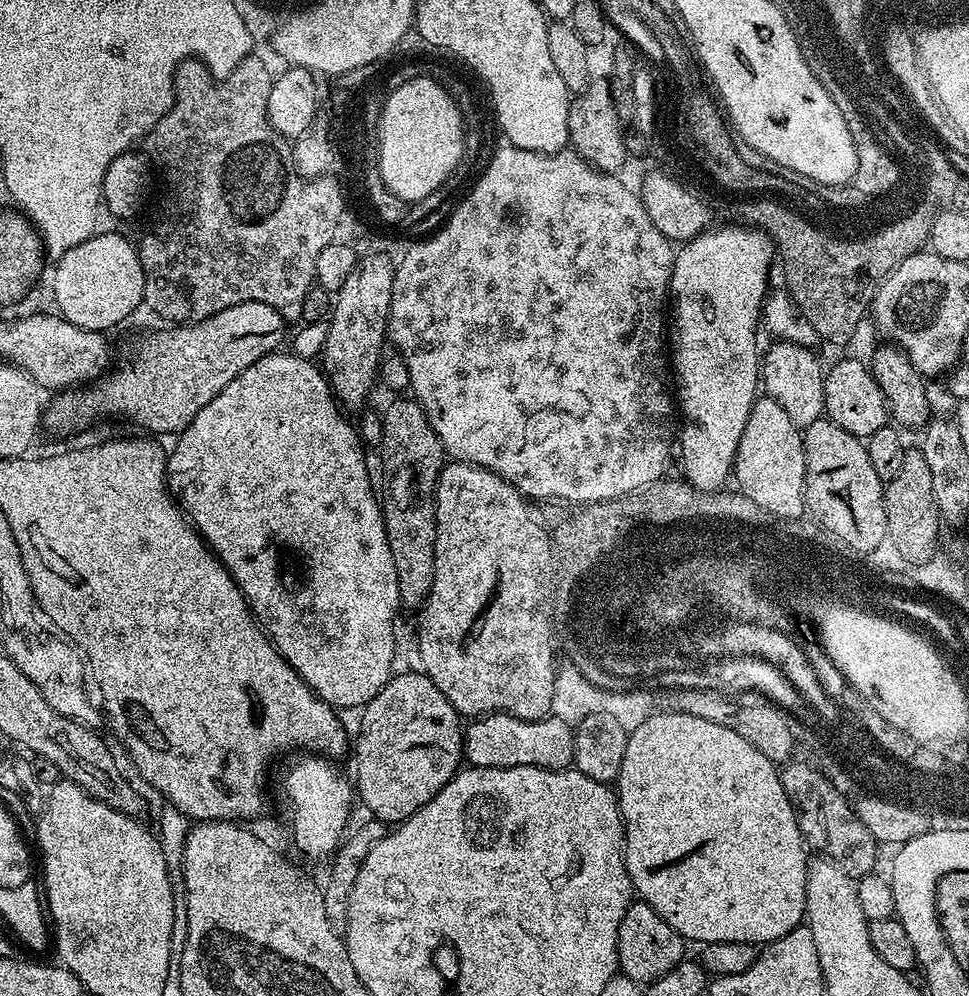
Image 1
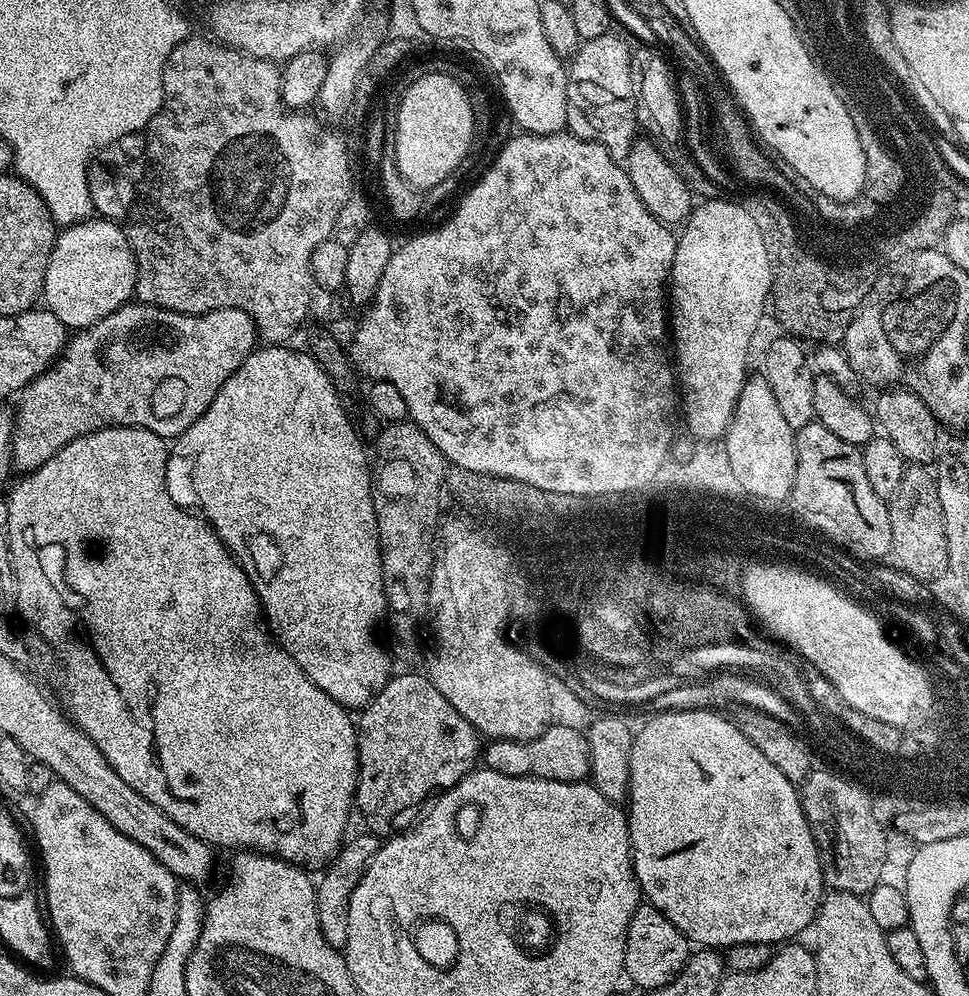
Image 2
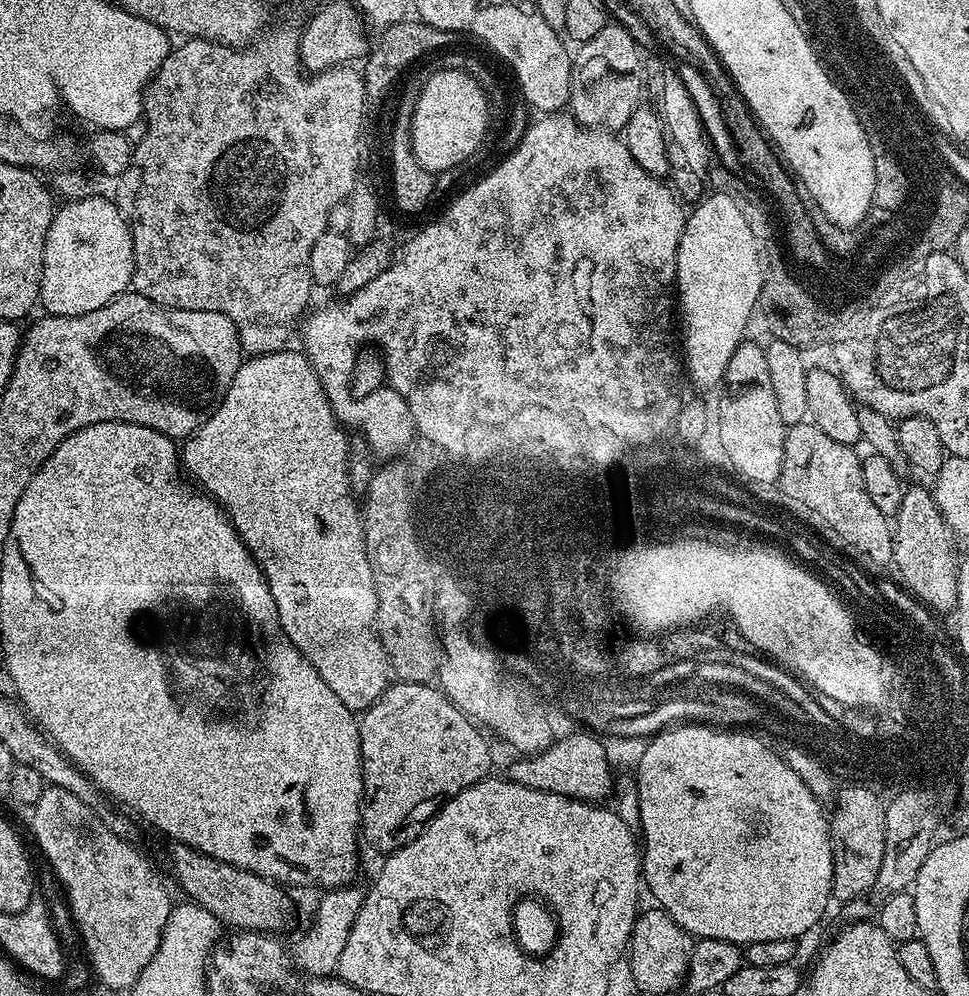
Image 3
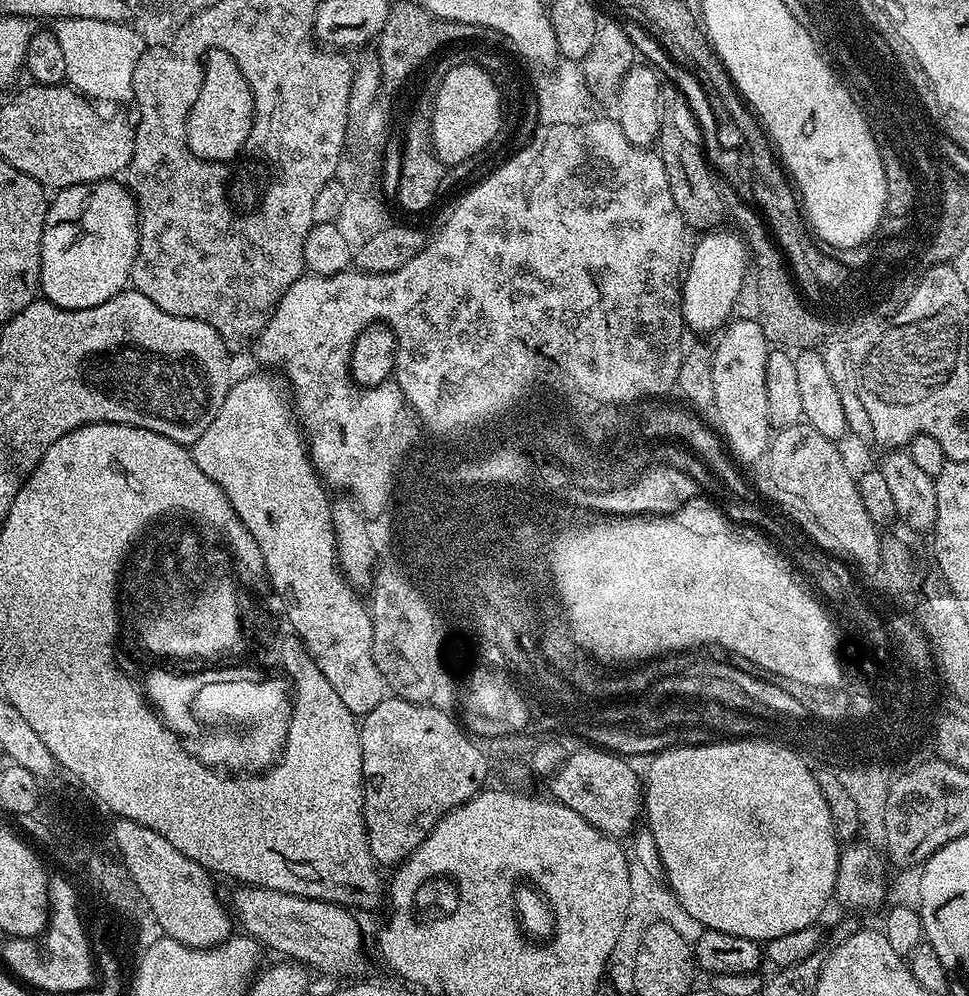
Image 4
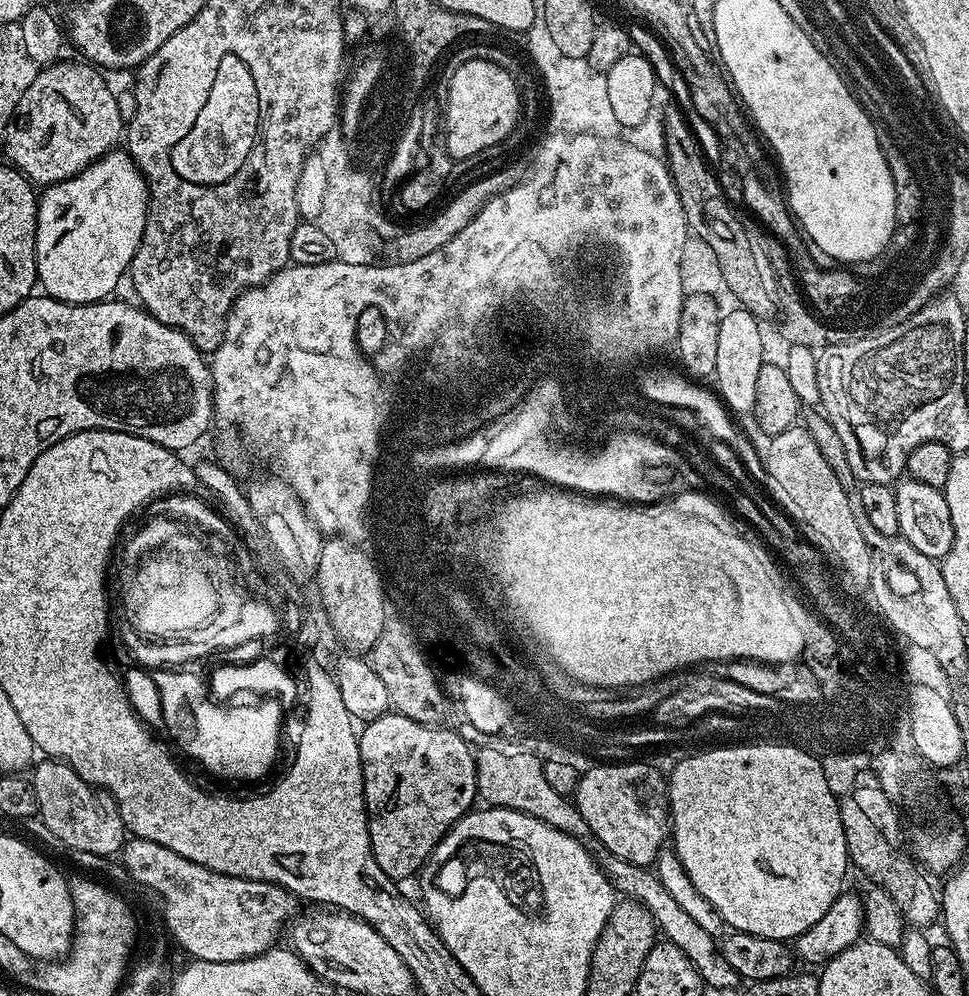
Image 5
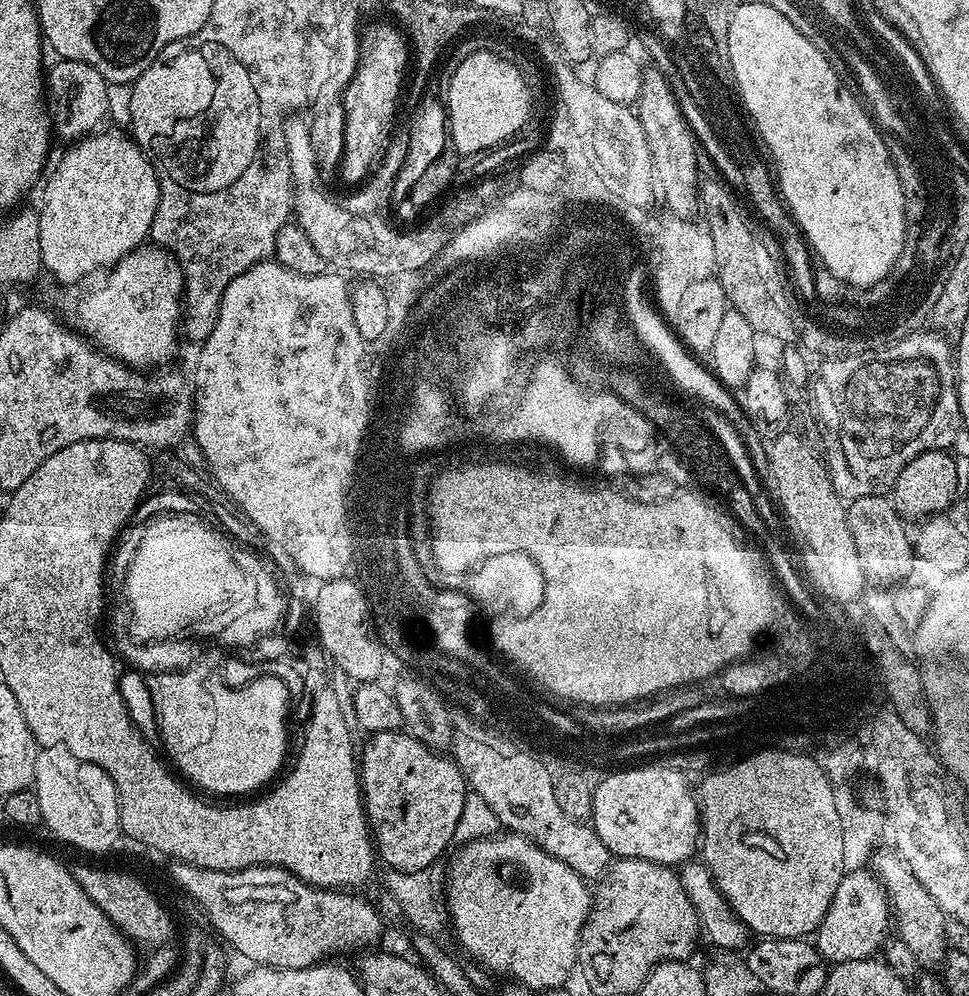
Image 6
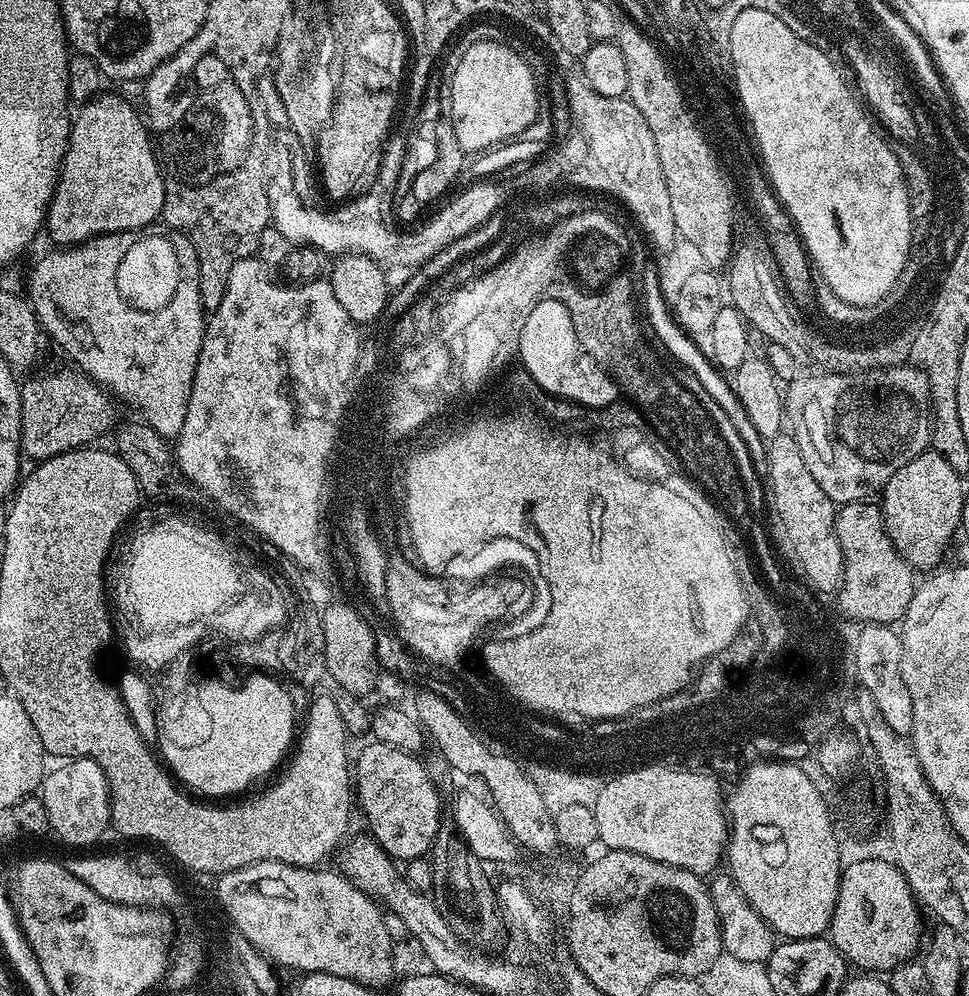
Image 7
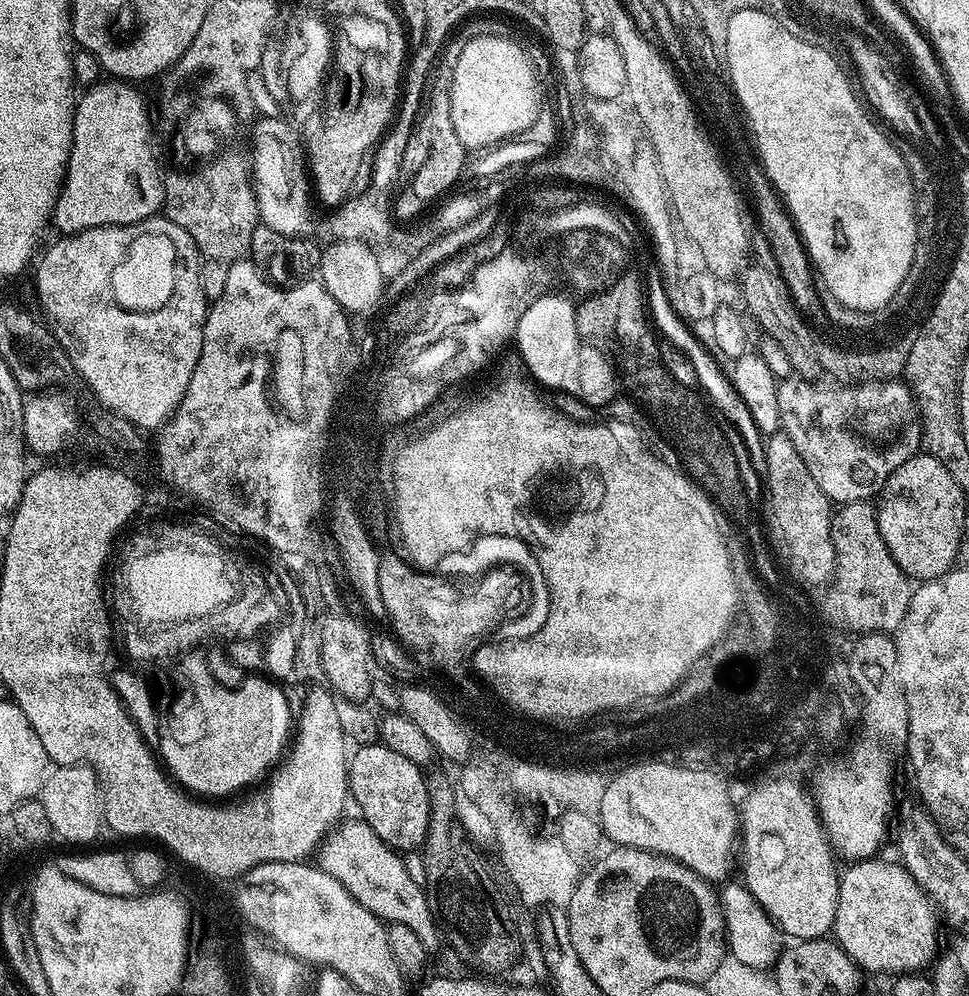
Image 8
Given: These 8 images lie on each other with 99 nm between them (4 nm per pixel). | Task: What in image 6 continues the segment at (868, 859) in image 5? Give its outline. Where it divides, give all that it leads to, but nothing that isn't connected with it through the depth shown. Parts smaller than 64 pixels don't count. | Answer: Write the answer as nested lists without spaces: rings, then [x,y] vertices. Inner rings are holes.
[[[884,846],[871,853],[870,871],[872,875],[878,877],[884,893],[888,896],[888,907],[892,909],[894,917],[895,935],[902,942],[906,942],[906,946],[910,946],[921,969],[939,969],[950,951],[950,945],[948,945],[950,920],[945,916],[942,908],[934,902],[929,891],[914,878],[904,859],[891,847]]]

